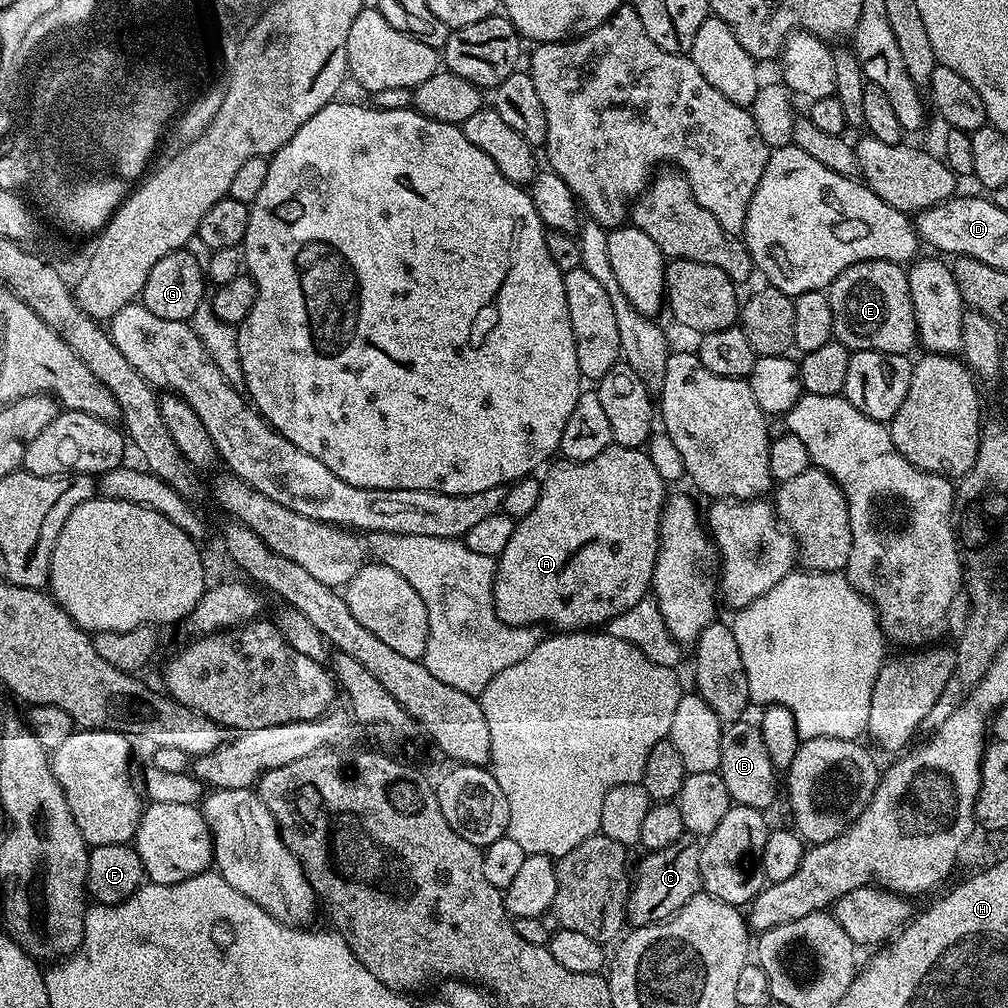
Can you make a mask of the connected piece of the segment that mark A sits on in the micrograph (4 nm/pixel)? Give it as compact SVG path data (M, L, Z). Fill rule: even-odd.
M609 444L606 450L602 450L602 454L598 454L598 458L590 458L586 462L561 459L559 463L553 463L547 469L549 472L542 476L538 503L534 505L534 510L530 510L530 514L526 514L526 518L516 521L514 534L510 536L510 542L506 542L506 550L502 550L502 554L498 557L494 582L494 606L498 618L502 618L502 622L512 624L516 628L549 624L552 630L560 632L596 630L608 625L612 619L626 613L632 606L637 606L638 602L642 602L644 597L649 595L660 549L660 515L664 513L666 481L662 478L662 474L658 474L658 469L655 468L654 462L650 462L644 448L627 448L621 444Z

